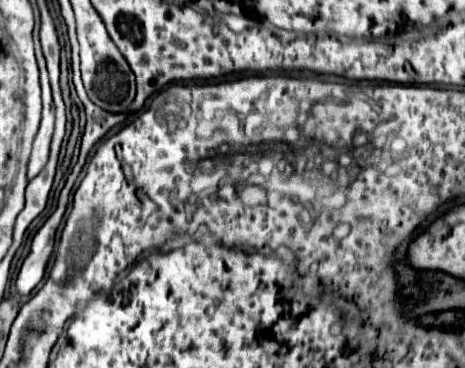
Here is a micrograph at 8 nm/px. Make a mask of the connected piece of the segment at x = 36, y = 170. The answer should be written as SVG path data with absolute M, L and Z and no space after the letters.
M39 37L35 39L35 55L37 55L37 63L39 63L39 71L41 71L41 89L43 89L43 119L41 119L41 127L39 133L33 141L33 153L31 153L31 161L29 161L29 171L27 177L33 179L41 173L41 169L45 167L47 159L49 159L49 145L51 145L51 137L53 137L53 127L55 127L55 107L53 107L53 97L51 97L51 87L49 87L49 75L47 75L47 67L45 67L45 57L41 53L41 45L39 45Z

